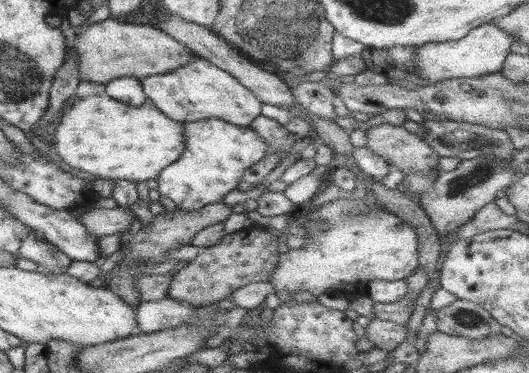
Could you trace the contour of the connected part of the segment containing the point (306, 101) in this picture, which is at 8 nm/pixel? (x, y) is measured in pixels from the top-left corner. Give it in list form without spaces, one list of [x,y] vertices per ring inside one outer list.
[[[301,80],[297,87],[290,87],[295,102],[309,115],[334,121],[337,117],[333,102],[334,93],[325,86],[324,81],[309,82]]]

